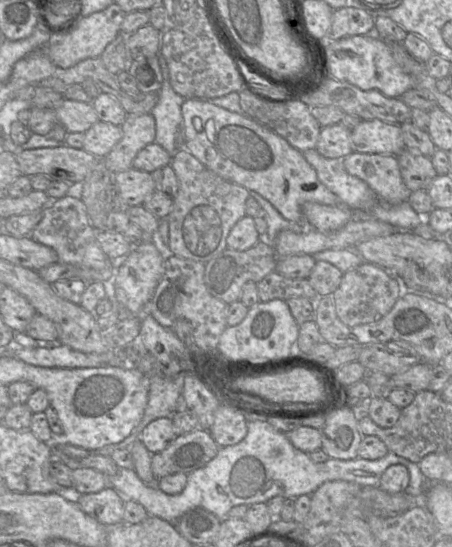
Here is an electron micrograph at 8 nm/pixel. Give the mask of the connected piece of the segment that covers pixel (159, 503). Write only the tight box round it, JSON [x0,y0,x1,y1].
[106,421,428,524]

